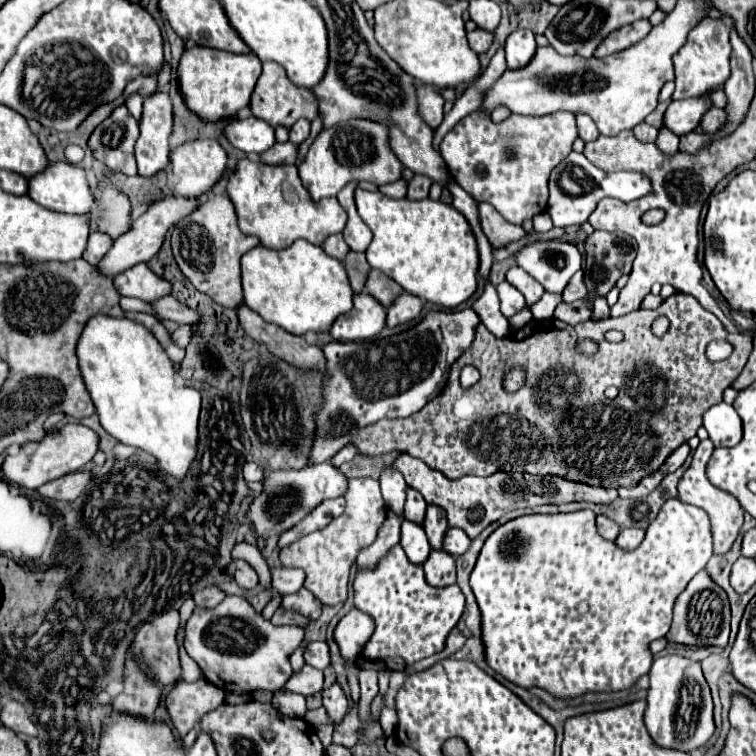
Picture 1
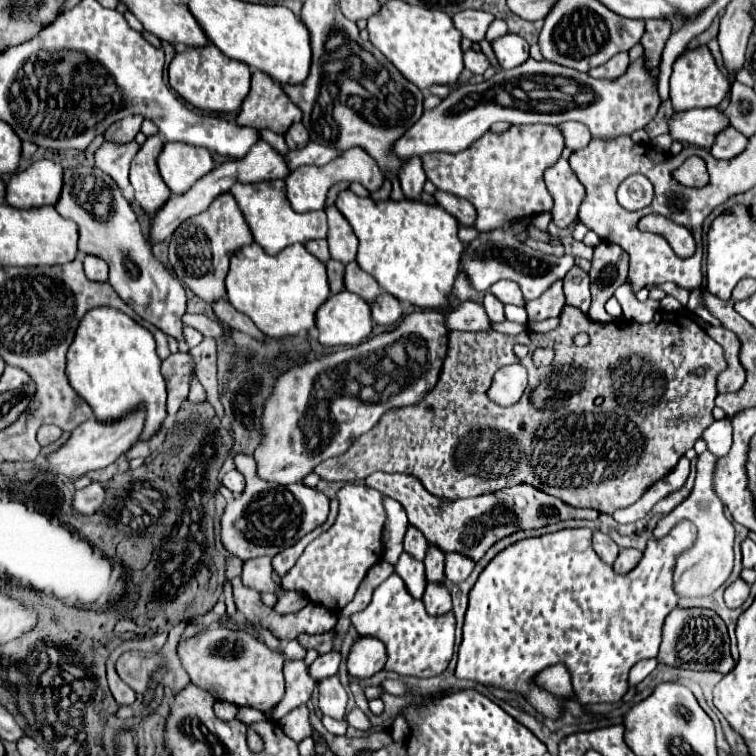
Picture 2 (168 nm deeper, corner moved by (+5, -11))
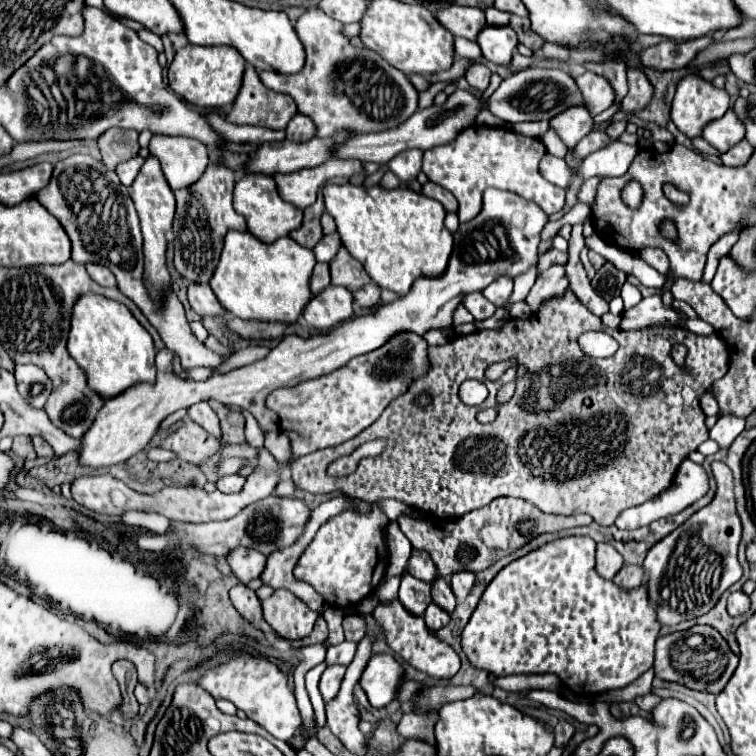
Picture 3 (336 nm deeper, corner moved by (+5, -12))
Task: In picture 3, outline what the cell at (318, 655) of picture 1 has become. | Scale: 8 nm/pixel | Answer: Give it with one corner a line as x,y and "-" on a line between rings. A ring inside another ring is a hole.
342,642
338,646
332,646
326,652
326,664
328,666
334,666
334,664
348,666
350,660
354,658
354,652
356,652
356,644
354,642

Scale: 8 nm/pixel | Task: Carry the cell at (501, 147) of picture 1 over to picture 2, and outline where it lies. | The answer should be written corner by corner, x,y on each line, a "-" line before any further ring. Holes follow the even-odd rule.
518,125
504,133
486,131
466,151
426,153
422,165
426,177
446,193
468,199
476,209
474,227
490,231
502,225
504,217
532,219
538,213
552,211
554,199
544,185
544,171
554,165
564,149
564,137
554,125

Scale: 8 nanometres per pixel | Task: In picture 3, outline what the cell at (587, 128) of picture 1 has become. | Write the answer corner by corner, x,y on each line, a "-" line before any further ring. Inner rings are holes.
568,108
562,112
562,116
554,116
554,120
550,120
550,128
562,138
568,148
574,148
584,136
594,132
598,124
586,108

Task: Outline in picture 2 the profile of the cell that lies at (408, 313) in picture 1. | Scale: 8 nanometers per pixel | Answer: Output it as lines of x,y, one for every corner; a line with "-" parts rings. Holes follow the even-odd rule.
390,293
378,295
378,299
372,303
372,319
380,325
394,325
402,317
402,305
398,299
394,299

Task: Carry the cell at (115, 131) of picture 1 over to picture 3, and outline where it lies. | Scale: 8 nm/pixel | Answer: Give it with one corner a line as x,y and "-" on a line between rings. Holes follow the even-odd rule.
134,156
134,158
130,158
130,160
126,160
126,162
122,162
122,164
116,166
114,172
118,174
118,178
120,178
120,182
122,182
124,186
130,186
130,184
134,182
134,178
136,178
142,162
144,162
142,156

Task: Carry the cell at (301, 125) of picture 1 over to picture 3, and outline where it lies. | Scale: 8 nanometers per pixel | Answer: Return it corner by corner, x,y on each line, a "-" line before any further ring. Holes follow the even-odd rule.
296,114
286,128
286,140
308,142
312,138
314,138
314,122
302,114

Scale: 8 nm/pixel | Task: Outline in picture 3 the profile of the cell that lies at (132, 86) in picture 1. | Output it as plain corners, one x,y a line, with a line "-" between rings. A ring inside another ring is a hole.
110,128
98,138
98,148
102,152
102,162
108,170
114,170
116,164
132,158
138,154
138,132
136,130
122,130

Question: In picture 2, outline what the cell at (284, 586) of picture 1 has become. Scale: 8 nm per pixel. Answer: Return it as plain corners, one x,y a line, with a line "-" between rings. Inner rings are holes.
254,557
244,561
242,565
242,575
240,575
242,583
250,589
256,589
260,593
276,593
280,589
280,585
276,585
272,581
272,565
270,565
270,557

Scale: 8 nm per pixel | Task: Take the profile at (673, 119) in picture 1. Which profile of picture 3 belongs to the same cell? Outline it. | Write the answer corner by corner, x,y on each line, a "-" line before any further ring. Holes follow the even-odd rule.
730,108
722,118
710,120
702,128
702,138
716,150
726,152
726,148
732,148
738,140
744,138
744,124
738,120
734,110

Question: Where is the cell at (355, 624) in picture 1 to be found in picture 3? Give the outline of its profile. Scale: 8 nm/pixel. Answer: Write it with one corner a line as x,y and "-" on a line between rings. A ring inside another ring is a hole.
372,654
370,656
370,660
368,660
368,664
360,676
360,686
366,692
372,708
382,708
394,700
396,686
400,684
400,674
402,674
400,664
390,654

